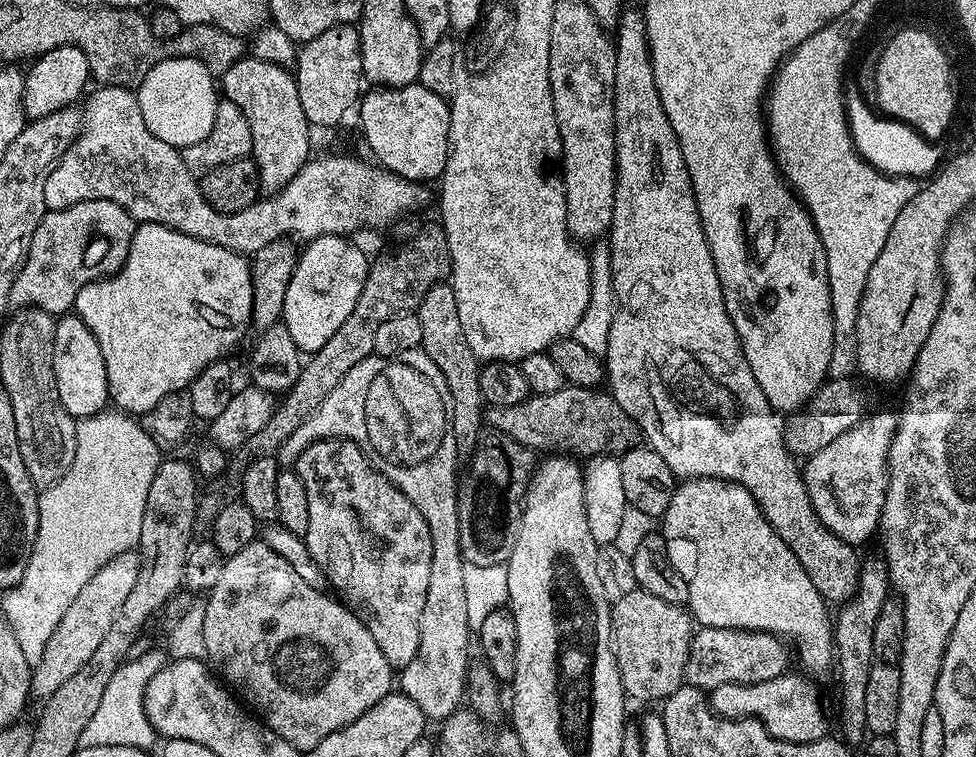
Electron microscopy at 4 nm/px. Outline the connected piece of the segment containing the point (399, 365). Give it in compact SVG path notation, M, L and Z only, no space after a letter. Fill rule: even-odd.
M420 348L406 350L403 358L389 358L375 354L367 356L334 390L326 397L318 410L286 438L280 448L278 460L281 465L295 465L296 459L314 442L319 440L349 440L357 444L364 457L374 465L382 475L396 487L426 518L426 526L430 530L430 583L426 590L426 602L422 606L422 618L418 618L418 654L399 673L398 688L410 699L420 704L421 713L436 712L440 704L444 704L445 713L451 714L461 707L466 700L468 683L468 635L470 629L466 618L466 590L462 579L464 555L460 549L458 538L458 514L456 513L456 489L458 487L458 471L456 460L458 453L454 442L454 426L452 425L452 407L450 406L450 390L446 386L446 378L442 378L442 370L434 366L434 362Z

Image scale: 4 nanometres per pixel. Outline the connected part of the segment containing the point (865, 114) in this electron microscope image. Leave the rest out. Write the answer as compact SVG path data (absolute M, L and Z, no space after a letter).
M854 80L847 81L844 88L851 138L860 156L868 164L892 177L911 176L913 178L927 177L939 167L941 163L939 145L925 139L908 124L880 115L864 101Z

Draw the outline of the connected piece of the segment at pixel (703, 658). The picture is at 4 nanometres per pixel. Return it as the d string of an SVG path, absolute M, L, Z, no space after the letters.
M697 627L692 634L692 645L690 646L690 658L688 665L684 671L687 683L691 687L699 688L701 690L711 690L718 686L726 686L730 682L738 682L739 684L753 684L754 682L770 682L770 678L778 678L783 676L785 672L789 671L790 664L788 664L788 656L790 660L790 648L785 641L781 640L779 636L772 636L768 632L751 632L750 630L742 630L741 628L701 628Z

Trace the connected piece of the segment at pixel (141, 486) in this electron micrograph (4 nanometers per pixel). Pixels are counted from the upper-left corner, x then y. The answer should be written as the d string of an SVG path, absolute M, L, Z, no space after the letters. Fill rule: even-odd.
M105 410L76 420L74 462L70 462L70 470L66 470L58 483L39 493L38 534L26 574L22 574L14 587L3 593L2 614L8 619L10 630L14 630L14 638L18 638L18 646L22 654L26 654L29 666L35 666L42 658L42 650L46 650L46 642L50 642L54 626L58 626L62 614L66 614L82 586L86 586L86 582L90 582L106 562L137 547L142 514L146 510L146 494L150 494L150 482L154 482L161 459L161 449L151 440L141 421L131 415L119 410Z

